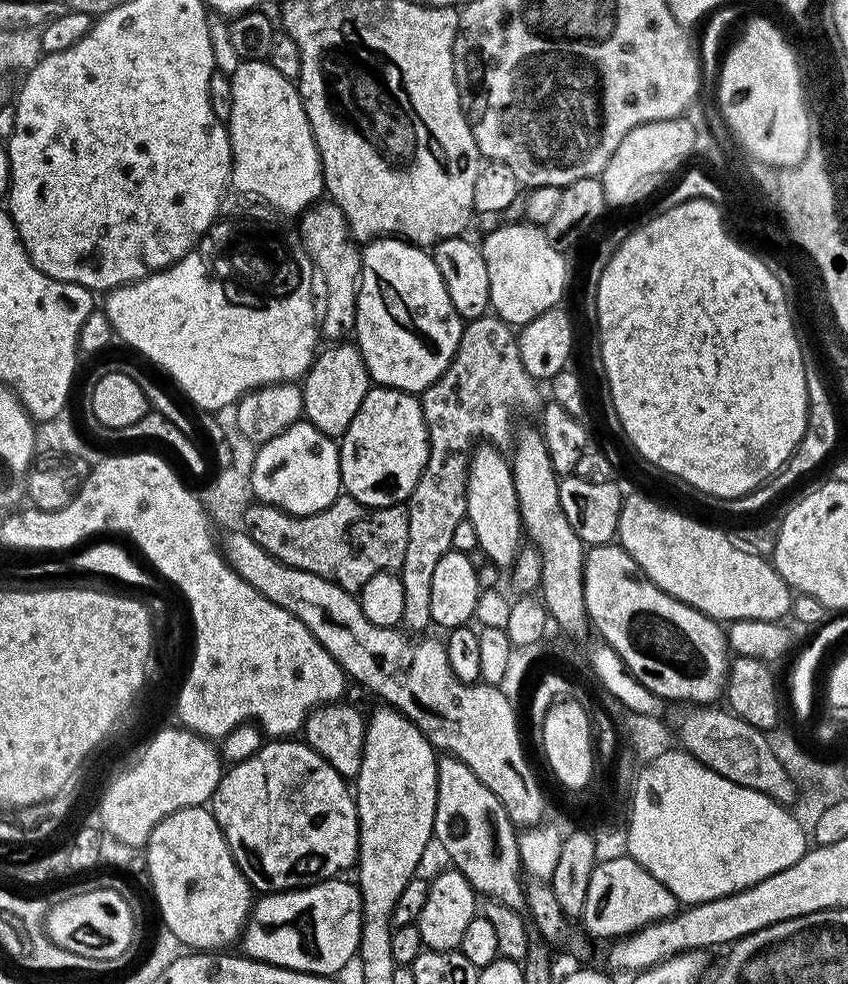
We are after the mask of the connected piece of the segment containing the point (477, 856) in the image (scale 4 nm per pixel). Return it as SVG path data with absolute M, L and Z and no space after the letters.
M443 755L438 758L437 802L435 812L434 838L452 860L455 871L460 872L470 882L477 895L485 899L495 899L500 904L521 913L527 909L522 882L522 865L517 842L516 826L512 823L501 800L477 777L460 759Z

